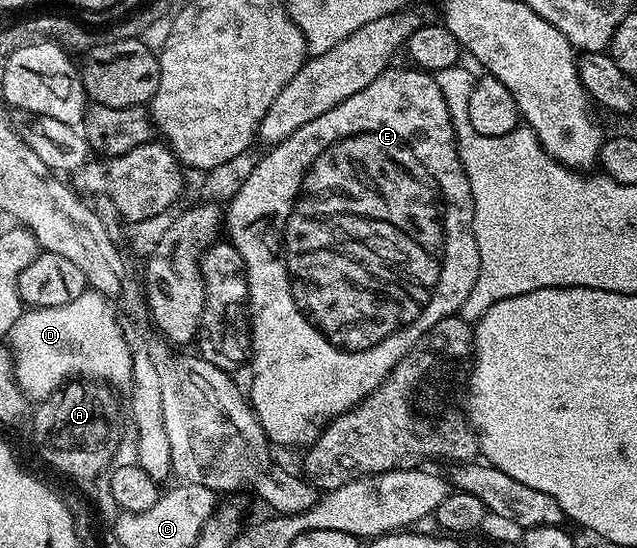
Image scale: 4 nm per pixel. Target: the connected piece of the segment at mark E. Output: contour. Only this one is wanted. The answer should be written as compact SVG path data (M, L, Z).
M409 67L410 69L394 68L387 68L386 72L381 73L376 79L372 79L372 83L368 83L368 87L364 87L364 91L356 91L356 95L352 95L352 99L344 99L344 103L332 107L332 111L324 111L324 115L320 115L320 119L312 119L312 123L297 129L287 141L282 141L278 145L273 146L267 152L270 154L267 157L263 156L259 160L257 167L252 171L252 175L248 176L248 181L240 187L240 191L236 192L236 195L229 200L228 208L230 210L227 208L224 213L225 232L226 229L230 232L228 234L230 244L238 248L240 255L244 259L246 278L250 288L248 320L250 323L252 365L254 361L254 378L250 381L250 389L248 388L248 400L254 414L258 416L258 422L262 424L267 437L270 438L275 446L302 445L301 447L308 447L317 439L318 434L322 432L327 423L333 421L335 417L341 416L342 413L349 412L350 409L361 403L368 395L372 395L372 391L376 391L376 387L380 387L380 383L386 381L386 377L394 370L396 363L400 363L400 359L404 359L404 355L408 355L410 348L429 329L436 327L436 323L440 323L440 319L455 316L461 310L463 303L468 299L468 294L472 291L472 286L476 284L476 275L480 275L480 251L474 238L474 200L472 199L470 184L468 183L468 175L458 158L458 143L454 139L452 119L448 115L448 103L444 103L444 95L440 95L440 87L434 82L434 78L429 72L417 67Z

